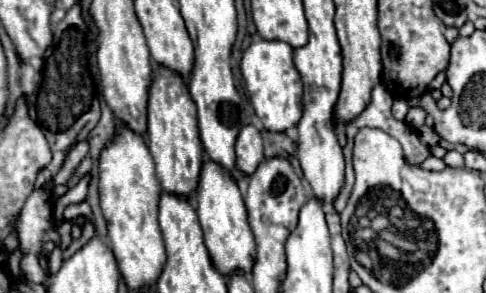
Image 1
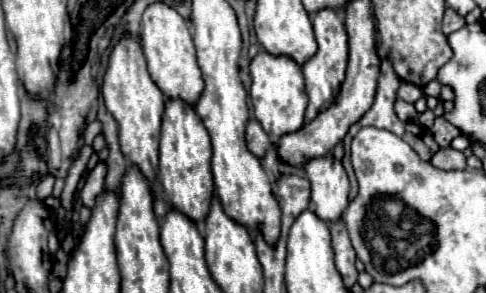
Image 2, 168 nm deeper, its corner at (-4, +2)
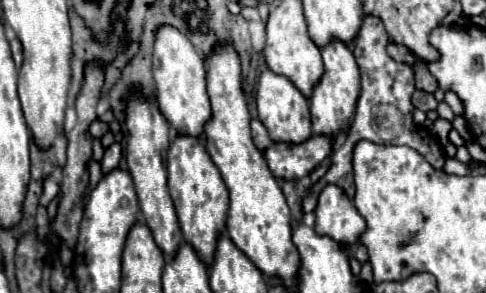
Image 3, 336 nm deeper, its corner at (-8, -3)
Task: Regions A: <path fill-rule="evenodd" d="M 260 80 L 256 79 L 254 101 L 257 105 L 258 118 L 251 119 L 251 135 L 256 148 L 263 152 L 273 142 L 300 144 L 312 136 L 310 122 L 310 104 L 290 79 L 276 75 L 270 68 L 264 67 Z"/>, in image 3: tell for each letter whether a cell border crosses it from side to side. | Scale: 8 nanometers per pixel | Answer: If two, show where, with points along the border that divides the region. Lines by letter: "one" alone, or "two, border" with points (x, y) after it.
A: two, border (258, 117), (266, 130), (272, 142)

